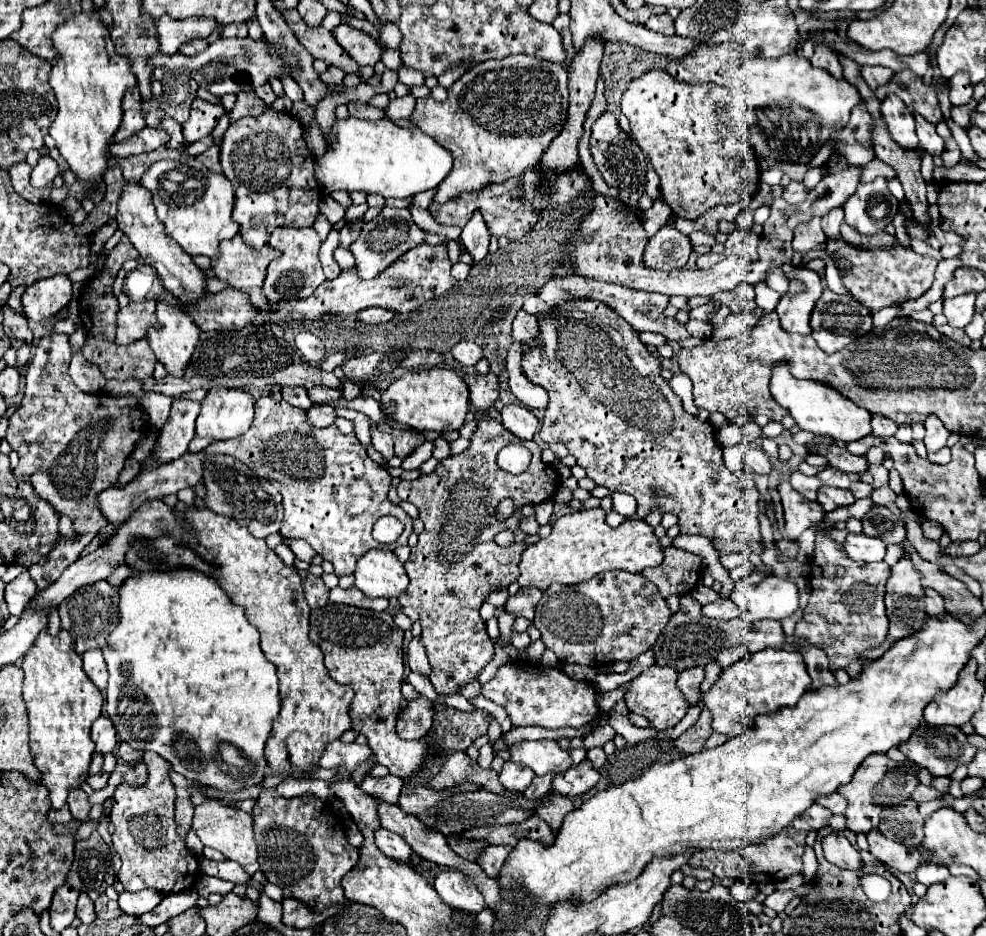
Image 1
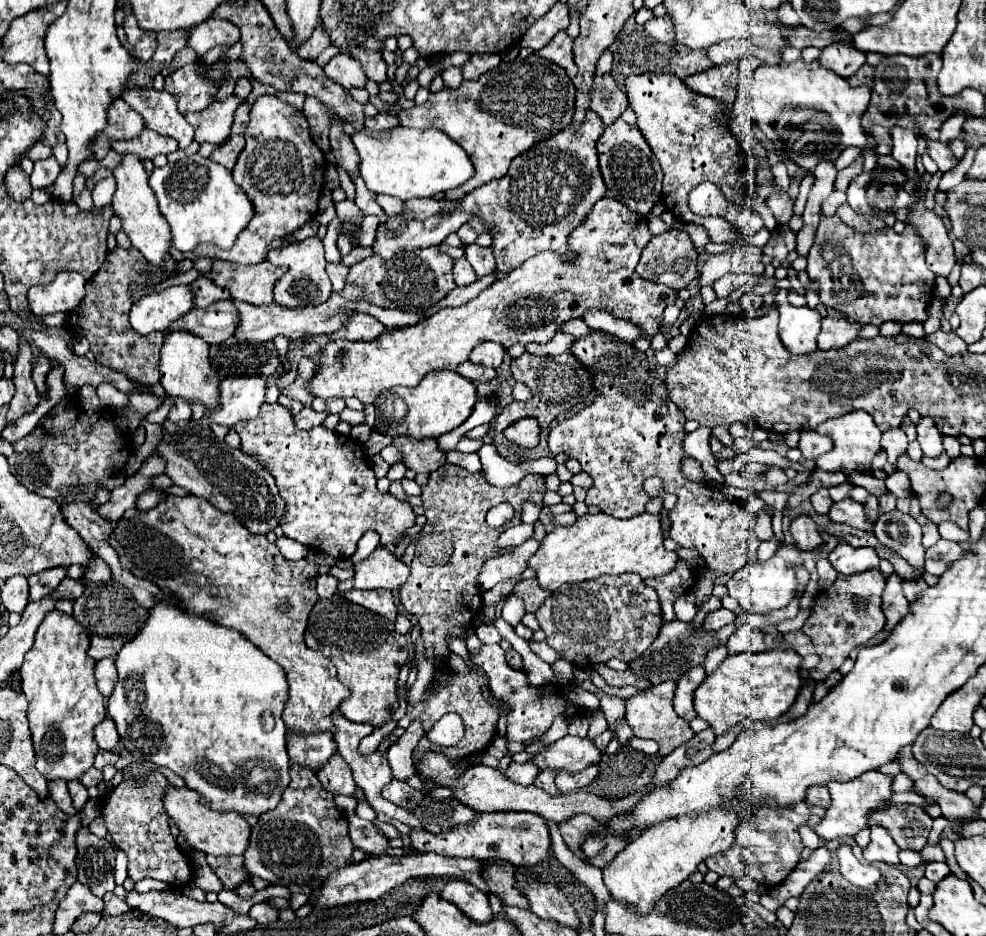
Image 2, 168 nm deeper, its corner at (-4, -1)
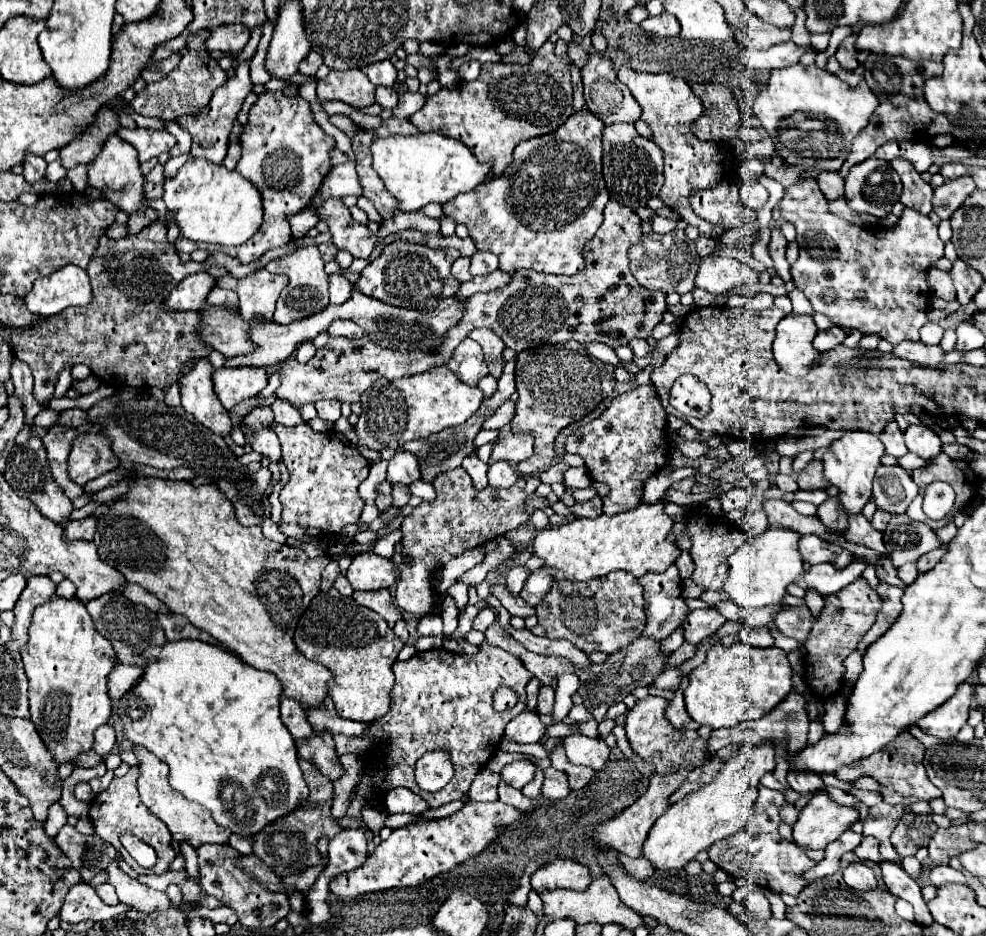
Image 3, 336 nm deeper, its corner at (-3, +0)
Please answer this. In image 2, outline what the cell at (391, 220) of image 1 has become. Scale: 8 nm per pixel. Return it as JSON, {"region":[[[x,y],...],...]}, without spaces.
{"region":[[[588,110],[582,124],[570,124],[556,136],[534,144],[526,154],[514,158],[506,176],[480,186],[464,198],[456,200],[458,206],[452,212],[430,216],[424,222],[400,222],[400,218],[392,216],[376,232],[376,242],[372,246],[374,254],[392,258],[400,250],[438,246],[450,232],[456,232],[462,224],[476,216],[490,230],[490,248],[496,256],[498,272],[502,274],[508,274],[510,270],[514,270],[514,266],[520,266],[524,260],[542,250],[552,250],[564,262],[574,262],[576,254],[568,250],[568,236],[572,234],[574,226],[582,224],[582,218],[586,218],[590,206],[594,206],[598,198],[606,196],[606,184],[598,168],[596,152],[596,142],[602,136],[604,128],[606,126],[598,118],[598,114]]]}

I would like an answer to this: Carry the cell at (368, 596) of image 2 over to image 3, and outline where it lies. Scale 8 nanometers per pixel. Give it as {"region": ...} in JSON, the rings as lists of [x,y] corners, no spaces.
{"region":[[[377,589],[377,591],[355,591],[355,593],[353,593],[353,599],[355,599],[359,605],[363,605],[363,607],[375,611],[375,613],[379,613],[379,615],[381,615],[391,627],[403,617],[401,611],[399,611],[399,609],[395,607],[395,603],[391,601],[389,589]]]}

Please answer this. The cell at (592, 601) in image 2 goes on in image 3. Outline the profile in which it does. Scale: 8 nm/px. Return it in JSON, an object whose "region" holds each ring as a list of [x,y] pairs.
{"region":[[[613,571],[605,577],[591,579],[591,581],[585,581],[585,583],[557,581],[557,583],[553,583],[553,587],[545,595],[545,599],[535,607],[535,611],[537,611],[539,625],[545,629],[545,637],[549,637],[551,641],[565,639],[565,641],[573,643],[577,649],[581,649],[583,653],[601,651],[601,653],[611,655],[611,653],[627,647],[629,643],[633,643],[637,637],[641,637],[641,633],[645,629],[645,623],[647,623],[645,593],[643,593],[639,581],[625,571]]]}

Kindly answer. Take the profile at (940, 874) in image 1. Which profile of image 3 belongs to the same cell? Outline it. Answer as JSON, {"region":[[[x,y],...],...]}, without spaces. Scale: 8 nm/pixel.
{"region":[[[938,865],[929,871],[929,877],[933,881],[933,885],[940,887],[947,883],[956,883],[967,885],[965,876],[958,870],[949,865]]]}

